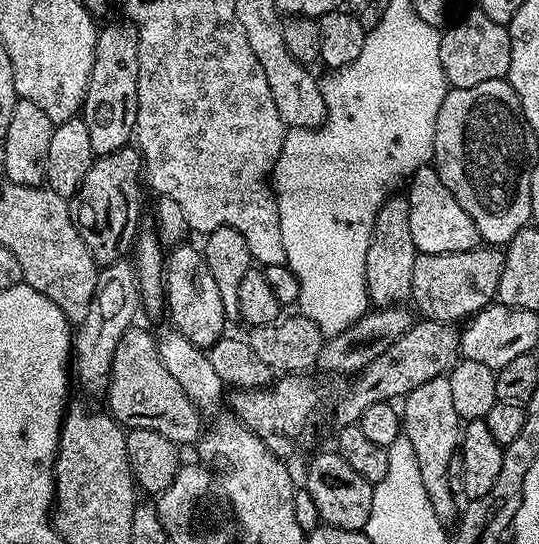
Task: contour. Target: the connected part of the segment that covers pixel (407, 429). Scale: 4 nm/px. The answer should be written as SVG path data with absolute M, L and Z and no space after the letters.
M441 376L434 380L426 380L426 384L418 384L402 399L402 434L410 440L414 447L414 456L418 456L418 469L422 472L422 484L430 496L430 504L441 520L455 519L458 514L456 498L452 495L454 479L450 476L450 460L457 457L462 437L462 419L454 412L454 400L450 397L450 384L447 377Z

